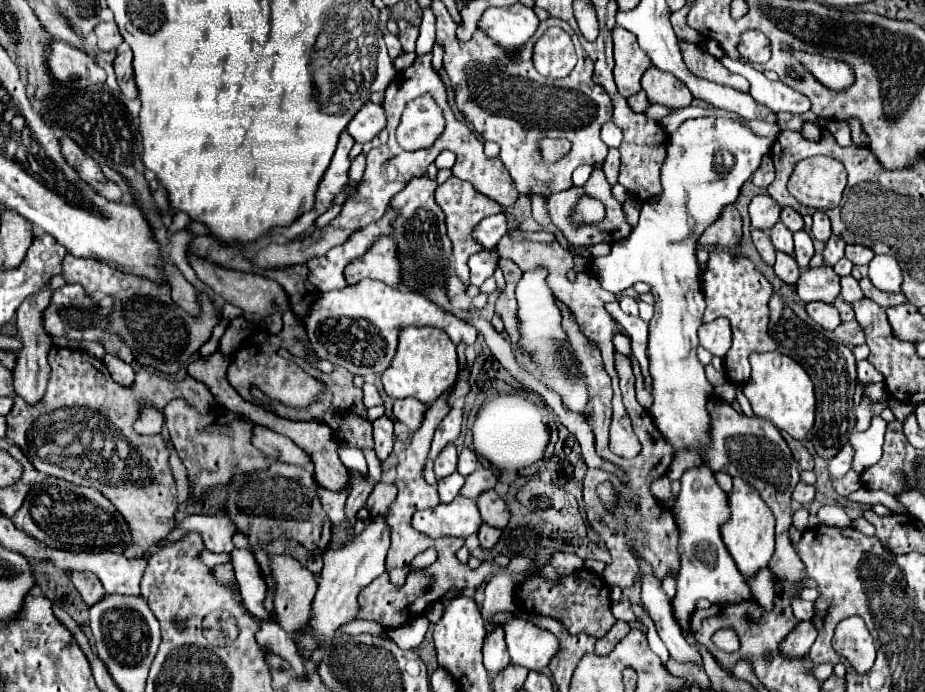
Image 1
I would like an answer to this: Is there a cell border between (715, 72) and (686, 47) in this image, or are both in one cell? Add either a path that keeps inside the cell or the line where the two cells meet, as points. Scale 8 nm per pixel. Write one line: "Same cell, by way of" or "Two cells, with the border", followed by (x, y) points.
Same cell, by way of (709, 63)

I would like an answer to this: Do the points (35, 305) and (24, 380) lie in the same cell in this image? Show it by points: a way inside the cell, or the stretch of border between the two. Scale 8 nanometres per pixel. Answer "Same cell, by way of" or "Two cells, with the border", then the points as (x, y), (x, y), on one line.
Same cell, by way of (23, 365)

